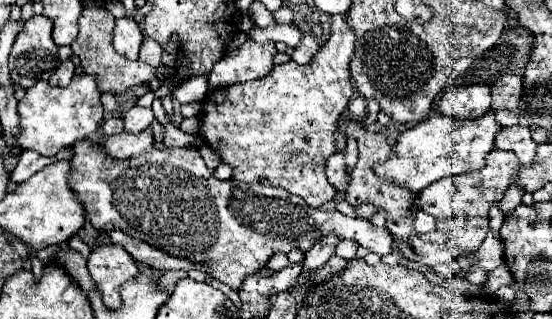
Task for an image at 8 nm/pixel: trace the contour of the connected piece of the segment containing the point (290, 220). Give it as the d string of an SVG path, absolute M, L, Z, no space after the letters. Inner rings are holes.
M80 140L72 146L74 156L70 158L70 178L68 184L82 202L92 226L96 230L124 230L126 234L148 242L154 248L160 248L172 256L186 258L192 262L202 262L210 266L210 276L228 284L232 290L238 290L240 284L254 272L266 266L268 258L274 252L304 250L308 252L320 236L334 232L342 240L356 240L360 246L376 254L392 252L392 234L386 228L378 228L366 220L348 218L338 210L322 212L308 206L302 198L274 188L270 184L246 184L238 180L218 180L214 170L210 170L200 158L196 148L172 148L172 150L148 150L128 160L114 160L104 154L92 140Z

